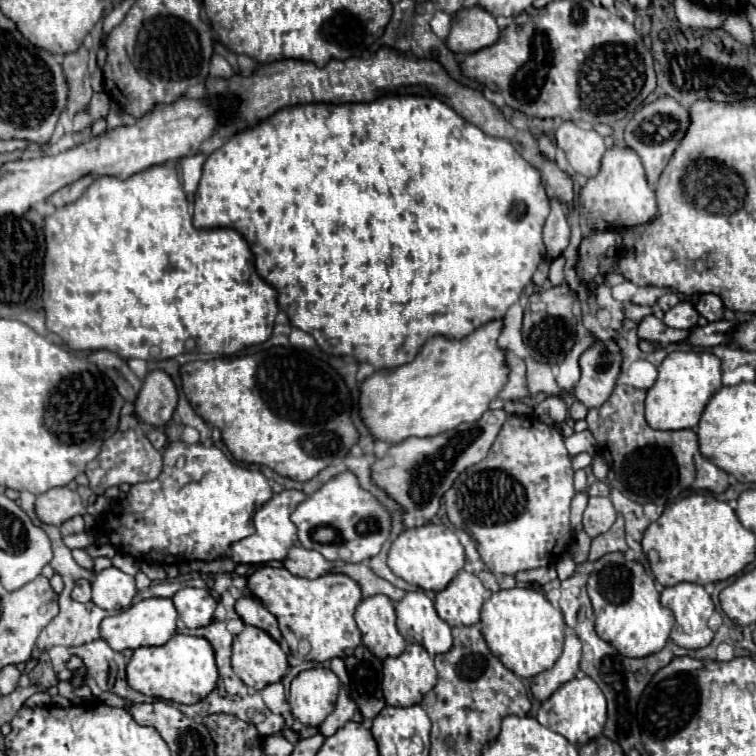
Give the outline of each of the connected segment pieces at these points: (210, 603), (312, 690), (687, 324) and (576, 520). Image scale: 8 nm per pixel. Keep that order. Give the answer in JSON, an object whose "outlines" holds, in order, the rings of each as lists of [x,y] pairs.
{"outlines":[[[[181,588],[171,600],[187,628],[201,628],[213,622],[217,602],[205,588]]],[[[311,668],[299,672],[291,682],[289,706],[305,726],[319,726],[335,708],[339,678],[329,668]]],[[[679,302],[677,308],[671,308],[669,312],[665,312],[663,322],[669,328],[691,328],[695,326],[699,320],[699,312],[695,310],[693,302]]],[[[579,492],[573,502],[571,502],[571,528],[575,532],[581,532],[583,530],[583,524],[581,524],[581,516],[583,516],[583,510],[587,506],[587,494]]]]}

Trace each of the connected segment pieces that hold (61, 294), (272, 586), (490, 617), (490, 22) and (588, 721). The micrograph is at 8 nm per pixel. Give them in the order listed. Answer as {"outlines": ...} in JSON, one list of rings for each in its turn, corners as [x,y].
{"outlines":[[[[173,162],[151,166],[143,172],[133,174],[127,180],[119,180],[113,176],[97,178],[85,194],[63,208],[57,208],[53,216],[45,218],[45,272],[43,272],[43,308],[47,314],[47,328],[67,342],[71,350],[113,350],[123,360],[127,358],[141,358],[141,360],[165,360],[175,358],[187,352],[187,344],[193,340],[197,352],[205,354],[219,354],[229,356],[247,346],[255,346],[265,342],[273,332],[273,322],[279,312],[277,308],[277,294],[271,286],[267,286],[255,272],[253,254],[245,242],[245,238],[235,232],[233,228],[219,228],[219,230],[197,230],[187,212],[187,198],[177,178],[177,170]]],[[[261,566],[251,576],[247,576],[247,592],[255,596],[279,620],[279,630],[293,656],[299,656],[297,644],[301,640],[311,644],[309,654],[301,658],[315,662],[347,658],[349,652],[361,644],[361,632],[353,620],[355,608],[361,602],[361,588],[345,574],[327,574],[309,580],[293,576],[287,568]]],[[[529,588],[499,590],[483,604],[481,610],[481,634],[485,636],[489,650],[521,678],[533,678],[555,664],[561,656],[565,628],[563,612],[555,608],[543,592]]],[[[461,8],[451,24],[447,36],[447,48],[455,54],[471,54],[495,44],[499,38],[499,26],[495,18],[479,8]]],[[[589,676],[573,678],[541,704],[536,719],[540,724],[565,736],[571,744],[581,746],[603,734],[603,726],[607,720],[607,702],[601,688],[597,688],[597,684]]]]}

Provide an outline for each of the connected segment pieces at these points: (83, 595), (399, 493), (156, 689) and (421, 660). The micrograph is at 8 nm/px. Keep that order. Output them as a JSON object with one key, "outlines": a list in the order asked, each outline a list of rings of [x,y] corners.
{"outlines":[[[[79,580],[73,588],[73,600],[77,602],[89,602],[91,600],[91,584],[87,580]]],[[[487,410],[481,420],[473,424],[461,424],[457,430],[449,430],[433,438],[407,438],[401,444],[391,446],[385,458],[375,460],[373,480],[405,508],[407,528],[431,522],[439,510],[441,496],[451,488],[453,480],[465,468],[481,462],[487,456],[505,418],[505,410]]],[[[175,634],[163,646],[137,648],[127,664],[127,684],[153,698],[163,698],[181,704],[195,704],[203,700],[217,684],[219,672],[215,666],[213,648],[205,638]]],[[[409,644],[401,656],[383,660],[383,696],[389,706],[409,706],[419,704],[425,692],[437,684],[437,670],[433,666],[433,658],[421,644]]]]}

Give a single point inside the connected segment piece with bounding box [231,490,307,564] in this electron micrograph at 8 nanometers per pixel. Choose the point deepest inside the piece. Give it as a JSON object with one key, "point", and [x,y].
{"point":[274,535]}

